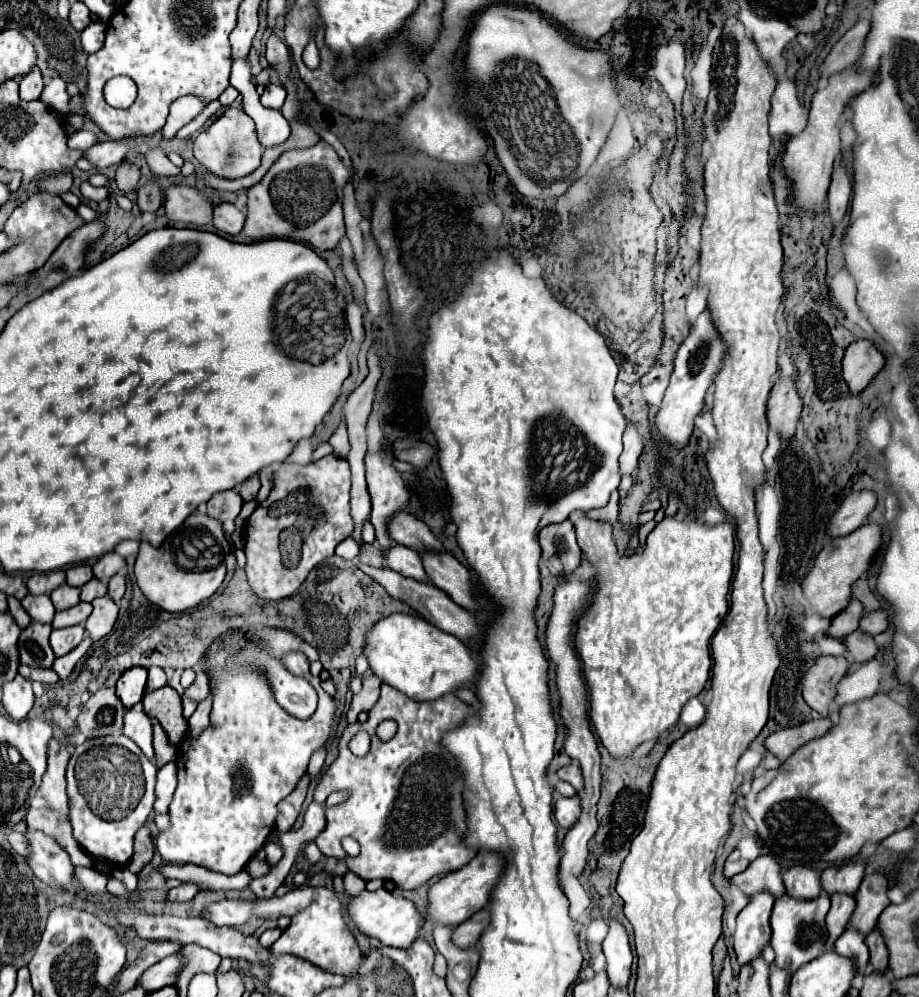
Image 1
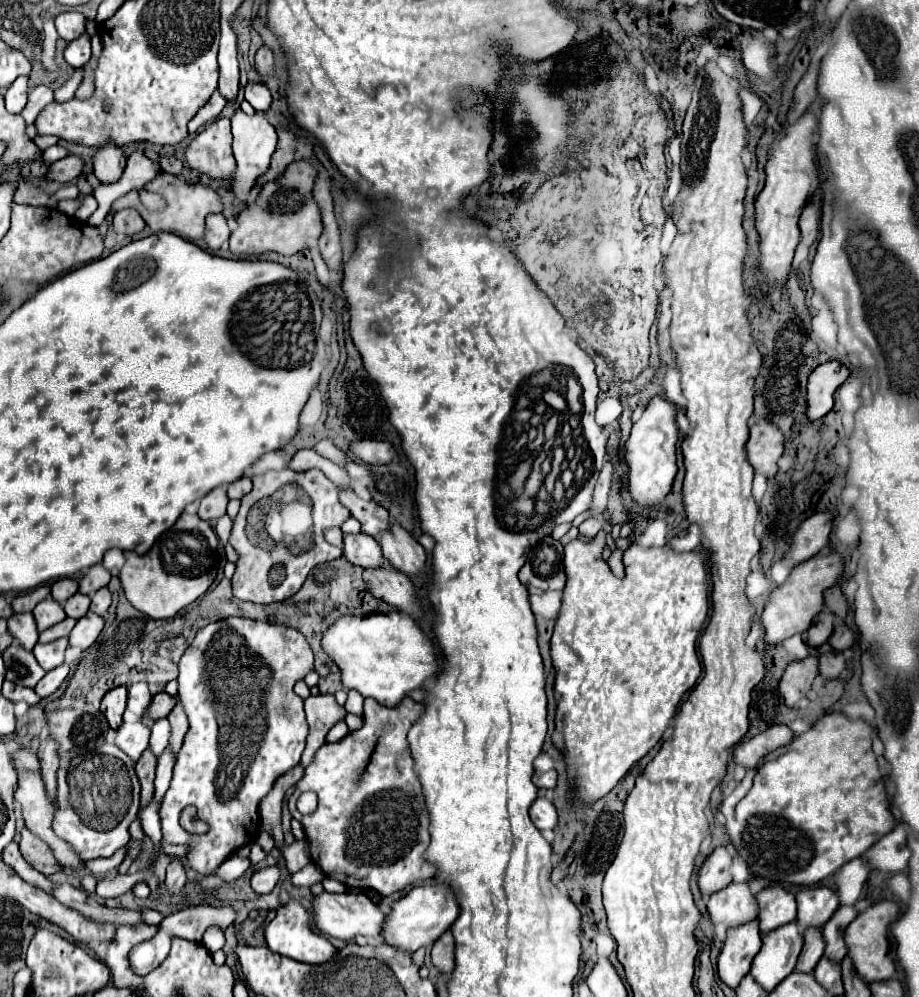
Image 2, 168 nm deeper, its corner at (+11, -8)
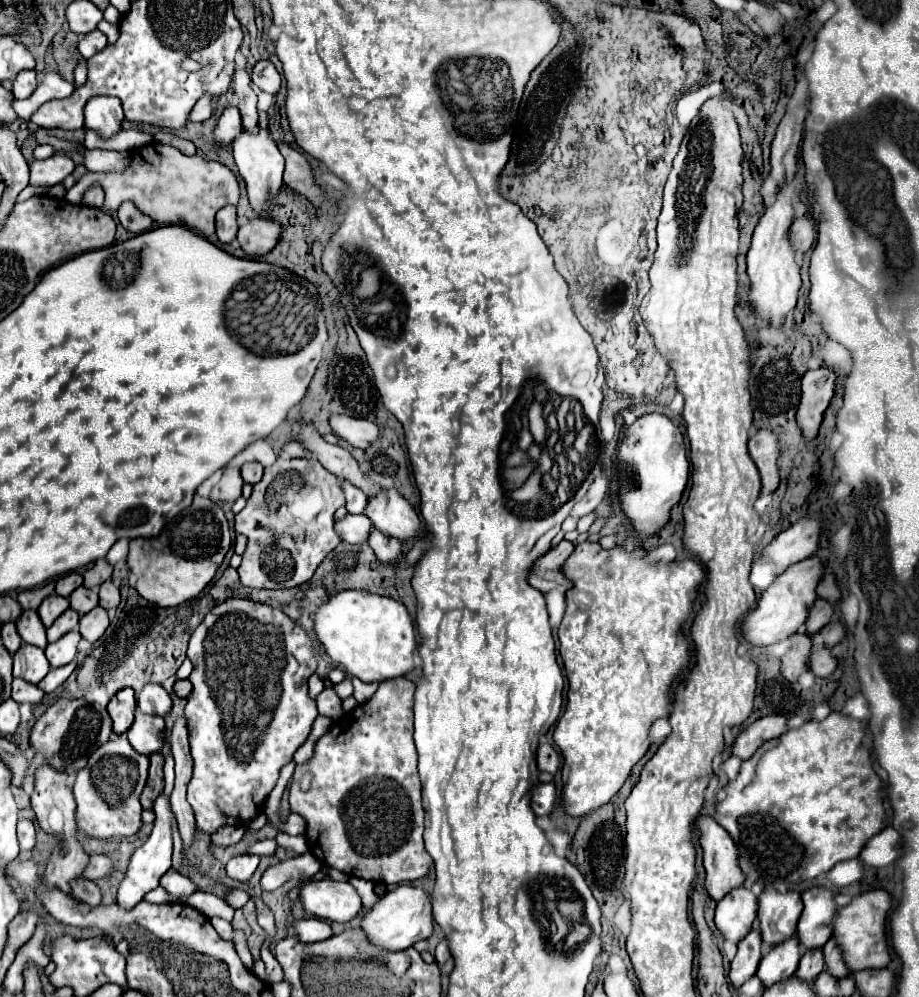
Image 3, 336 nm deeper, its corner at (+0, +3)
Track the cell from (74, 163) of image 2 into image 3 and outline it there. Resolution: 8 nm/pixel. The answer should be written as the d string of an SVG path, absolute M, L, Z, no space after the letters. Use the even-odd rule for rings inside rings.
M54 153L44 161L34 161L30 165L30 185L32 187L52 187L62 183L74 171L74 163L66 153Z

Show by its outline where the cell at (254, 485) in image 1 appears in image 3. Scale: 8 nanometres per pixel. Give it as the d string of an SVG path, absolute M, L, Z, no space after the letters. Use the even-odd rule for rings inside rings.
M244 463L242 465L242 479L250 485L256 485L262 479L264 467L260 463Z

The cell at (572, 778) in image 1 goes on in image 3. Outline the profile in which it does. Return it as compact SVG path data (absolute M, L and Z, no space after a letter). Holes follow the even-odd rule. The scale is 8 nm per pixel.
M542 743L538 747L538 753L536 753L536 765L538 765L540 771L556 773L558 767L560 767L560 755L558 755L558 751L550 743Z

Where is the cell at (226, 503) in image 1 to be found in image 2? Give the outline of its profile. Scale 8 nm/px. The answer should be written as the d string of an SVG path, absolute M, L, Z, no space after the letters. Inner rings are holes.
M225 486L215 488L213 492L209 492L209 494L201 500L199 518L201 518L201 520L207 520L207 522L219 520L221 516L225 516L227 502L229 502L229 498L227 498L227 488L225 488Z

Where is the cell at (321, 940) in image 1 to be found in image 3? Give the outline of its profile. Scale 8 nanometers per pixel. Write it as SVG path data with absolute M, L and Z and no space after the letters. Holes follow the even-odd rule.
M310 917L310 919L294 921L294 933L300 937L300 941L314 943L314 941L328 939L332 935L332 929L330 929L330 925L326 921Z

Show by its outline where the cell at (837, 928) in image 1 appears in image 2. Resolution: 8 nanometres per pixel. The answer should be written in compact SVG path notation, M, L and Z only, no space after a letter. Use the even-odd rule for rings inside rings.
M811 926L803 932L803 938L805 938L805 946L803 946L803 952L799 956L799 962L797 962L797 970L799 972L813 972L813 968L817 966L819 958L823 956L825 952L825 940L823 940L823 928L819 926Z

